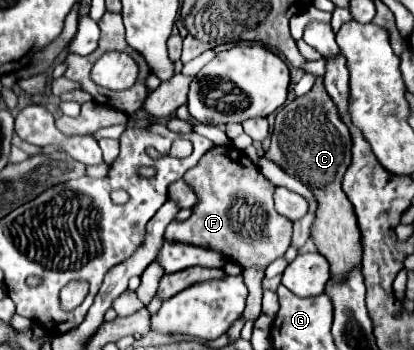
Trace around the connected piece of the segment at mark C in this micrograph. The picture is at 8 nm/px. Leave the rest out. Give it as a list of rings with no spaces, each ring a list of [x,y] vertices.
[[[315,77],[315,85],[307,95],[291,101],[289,105],[283,105],[277,111],[275,129],[271,135],[271,147],[263,155],[265,159],[279,165],[287,175],[295,173],[295,177],[301,183],[305,183],[317,197],[319,207],[315,213],[311,237],[317,245],[317,251],[325,255],[325,259],[331,265],[333,283],[343,281],[349,275],[349,271],[359,267],[363,255],[357,217],[353,205],[349,203],[347,195],[341,189],[341,179],[351,163],[351,147],[353,147],[353,139],[349,127],[341,121],[337,105],[325,91],[323,79]]]

